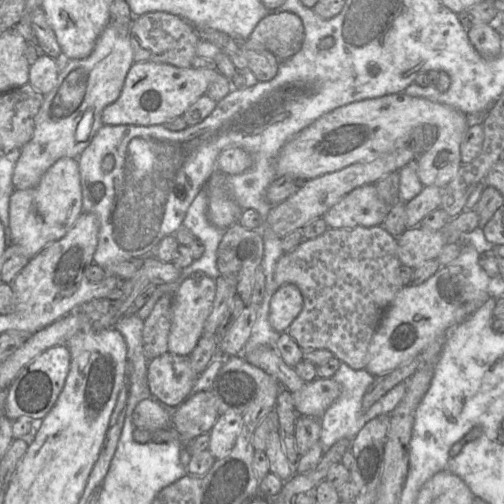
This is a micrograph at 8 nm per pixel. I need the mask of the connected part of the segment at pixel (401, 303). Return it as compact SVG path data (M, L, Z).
M464 243L459 256L420 285L402 287L384 313L368 347L366 369L379 376L419 355L438 335L477 311L490 296L491 278L479 265L478 250Z

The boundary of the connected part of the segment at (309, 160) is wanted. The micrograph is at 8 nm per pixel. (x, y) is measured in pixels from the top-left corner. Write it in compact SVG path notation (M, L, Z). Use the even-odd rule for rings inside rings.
M404 92L352 102L322 115L281 148L276 175L308 181L335 172L407 146L414 129L424 124L437 127L438 136L433 146L415 161L416 173L423 186L445 187L462 165L460 145L470 127L468 116L451 106Z

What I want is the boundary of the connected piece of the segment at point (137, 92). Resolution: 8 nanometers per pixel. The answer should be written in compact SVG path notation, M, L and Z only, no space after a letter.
M134 62L130 67L119 98L102 112L104 125L164 125L181 117L201 96L207 94L210 83L216 78L216 69L181 68L162 62Z

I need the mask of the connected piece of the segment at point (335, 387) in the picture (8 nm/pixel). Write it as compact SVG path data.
M316 377L292 393L298 415L320 418L340 395L340 385L332 378Z

